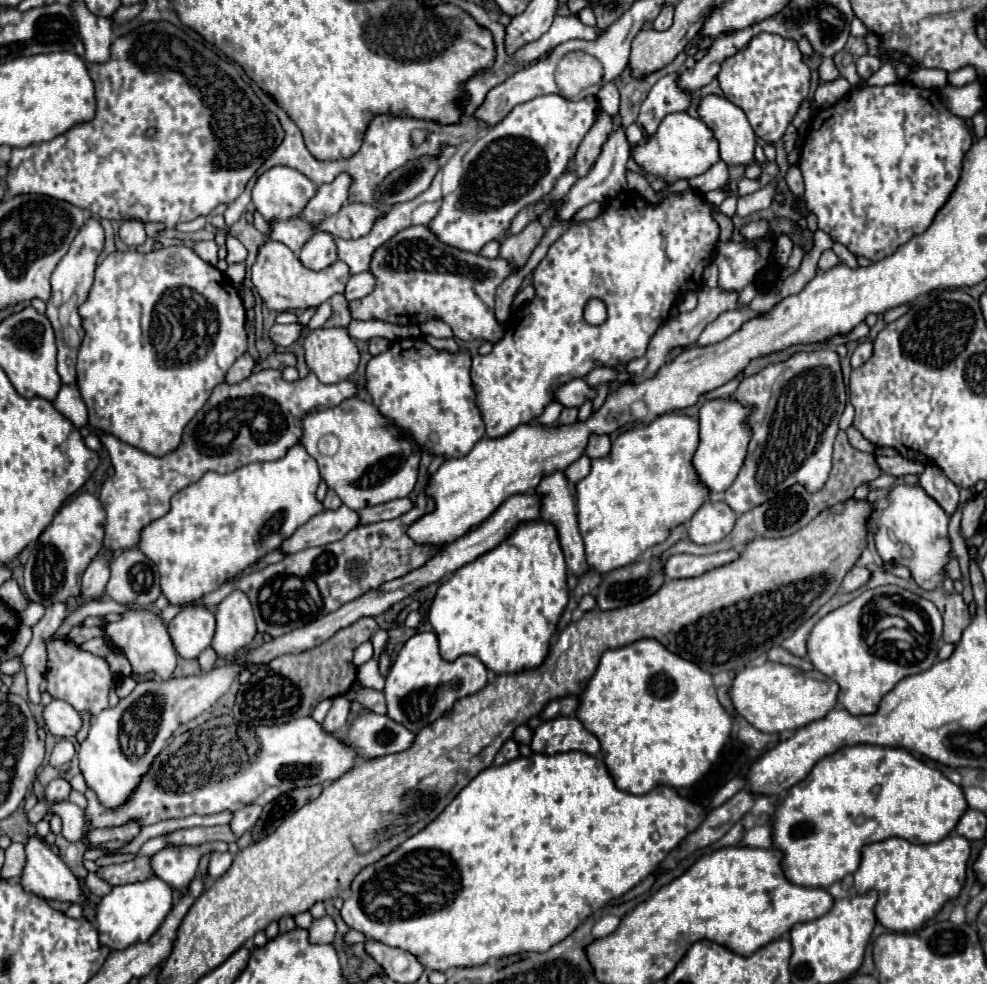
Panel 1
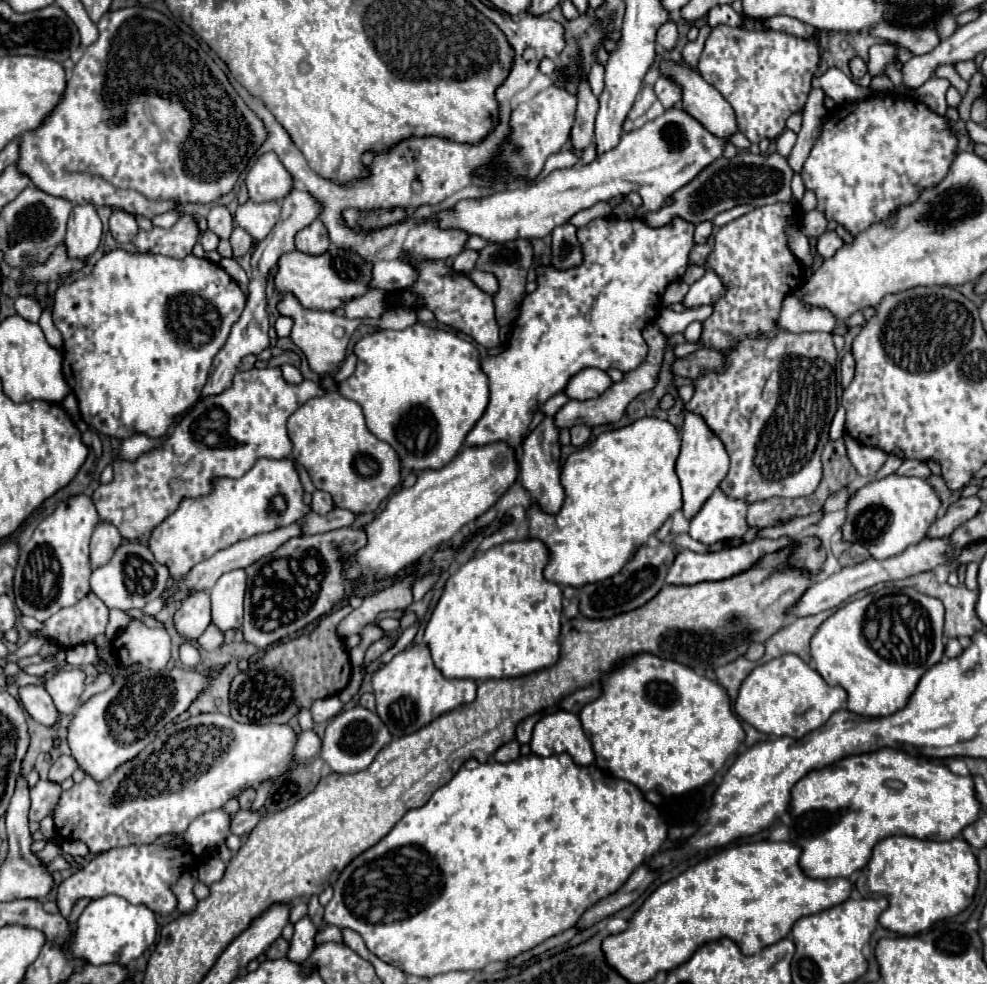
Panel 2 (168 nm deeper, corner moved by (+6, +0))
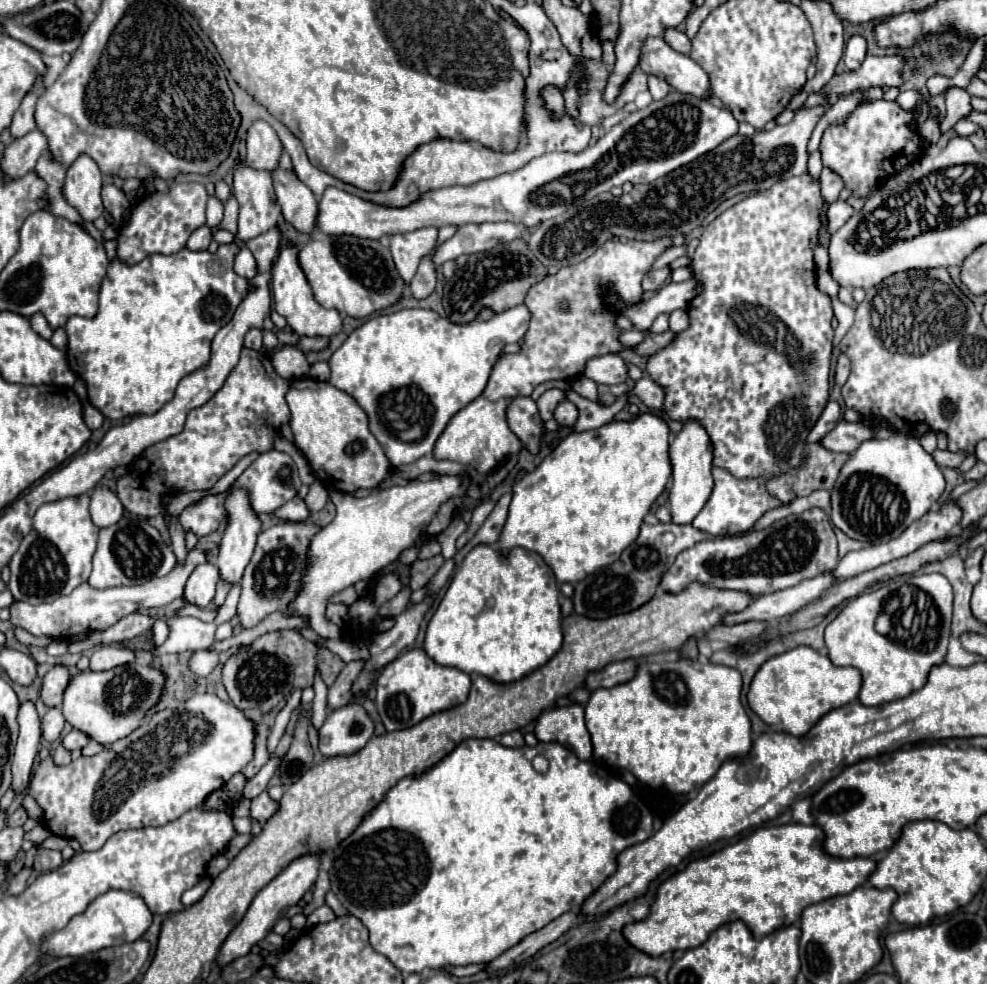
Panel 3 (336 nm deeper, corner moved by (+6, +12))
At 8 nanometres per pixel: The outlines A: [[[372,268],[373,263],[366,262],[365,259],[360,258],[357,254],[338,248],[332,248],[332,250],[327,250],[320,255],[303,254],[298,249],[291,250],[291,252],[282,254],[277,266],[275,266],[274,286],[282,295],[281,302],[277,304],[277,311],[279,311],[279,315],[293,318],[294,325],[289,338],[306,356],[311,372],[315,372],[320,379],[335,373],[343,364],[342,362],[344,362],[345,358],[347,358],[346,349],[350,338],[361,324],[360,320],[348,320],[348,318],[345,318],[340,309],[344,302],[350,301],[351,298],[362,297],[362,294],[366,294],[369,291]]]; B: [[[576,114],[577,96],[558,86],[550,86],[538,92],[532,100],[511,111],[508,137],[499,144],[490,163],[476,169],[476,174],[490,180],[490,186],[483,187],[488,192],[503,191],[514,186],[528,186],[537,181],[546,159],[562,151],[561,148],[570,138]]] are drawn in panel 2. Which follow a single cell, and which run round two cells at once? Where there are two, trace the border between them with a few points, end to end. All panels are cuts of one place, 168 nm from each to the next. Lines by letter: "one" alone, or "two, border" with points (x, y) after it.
A: two, border (282, 296), (285, 293), (291, 293), (301, 305), (308, 309), (339, 312)
B: one

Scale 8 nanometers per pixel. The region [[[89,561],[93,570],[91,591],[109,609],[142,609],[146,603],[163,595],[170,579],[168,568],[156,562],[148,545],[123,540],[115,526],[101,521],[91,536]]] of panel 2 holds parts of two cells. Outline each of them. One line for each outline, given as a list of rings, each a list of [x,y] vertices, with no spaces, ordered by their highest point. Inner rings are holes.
[[[100,521],[95,527],[89,544],[91,570],[106,566],[122,541],[121,534],[115,526]]]
[[[123,540],[110,562],[106,563],[106,566],[93,570],[90,588],[106,604],[107,608],[126,611],[130,608],[142,609],[146,603],[163,595],[169,579],[168,568],[156,562],[148,545]]]

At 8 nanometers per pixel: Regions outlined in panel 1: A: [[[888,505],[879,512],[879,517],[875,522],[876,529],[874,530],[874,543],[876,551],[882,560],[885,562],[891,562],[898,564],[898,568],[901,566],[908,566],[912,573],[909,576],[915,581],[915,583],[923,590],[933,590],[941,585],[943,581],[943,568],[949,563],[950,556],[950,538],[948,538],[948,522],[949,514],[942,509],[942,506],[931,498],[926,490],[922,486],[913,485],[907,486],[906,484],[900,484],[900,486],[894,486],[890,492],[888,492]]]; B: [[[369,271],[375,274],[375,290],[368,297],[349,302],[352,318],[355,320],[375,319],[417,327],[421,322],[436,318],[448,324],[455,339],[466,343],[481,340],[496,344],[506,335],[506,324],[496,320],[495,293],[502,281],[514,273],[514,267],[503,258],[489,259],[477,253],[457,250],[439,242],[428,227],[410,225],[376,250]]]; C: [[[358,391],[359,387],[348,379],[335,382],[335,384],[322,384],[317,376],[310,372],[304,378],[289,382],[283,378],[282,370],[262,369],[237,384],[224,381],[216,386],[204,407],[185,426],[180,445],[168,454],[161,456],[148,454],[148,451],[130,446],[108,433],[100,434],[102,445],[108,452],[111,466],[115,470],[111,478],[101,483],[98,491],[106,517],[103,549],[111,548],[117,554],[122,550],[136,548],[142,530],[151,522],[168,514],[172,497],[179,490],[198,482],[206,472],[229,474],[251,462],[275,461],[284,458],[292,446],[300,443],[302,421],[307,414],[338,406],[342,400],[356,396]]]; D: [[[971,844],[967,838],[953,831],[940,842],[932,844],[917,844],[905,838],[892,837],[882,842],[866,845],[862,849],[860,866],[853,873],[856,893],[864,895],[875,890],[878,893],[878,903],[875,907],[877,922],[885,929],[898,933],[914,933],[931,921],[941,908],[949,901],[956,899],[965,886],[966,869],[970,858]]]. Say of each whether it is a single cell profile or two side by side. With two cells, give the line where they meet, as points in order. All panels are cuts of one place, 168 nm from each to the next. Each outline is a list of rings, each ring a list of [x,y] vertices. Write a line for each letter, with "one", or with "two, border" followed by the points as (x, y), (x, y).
A: one
B: one
C: one
D: one

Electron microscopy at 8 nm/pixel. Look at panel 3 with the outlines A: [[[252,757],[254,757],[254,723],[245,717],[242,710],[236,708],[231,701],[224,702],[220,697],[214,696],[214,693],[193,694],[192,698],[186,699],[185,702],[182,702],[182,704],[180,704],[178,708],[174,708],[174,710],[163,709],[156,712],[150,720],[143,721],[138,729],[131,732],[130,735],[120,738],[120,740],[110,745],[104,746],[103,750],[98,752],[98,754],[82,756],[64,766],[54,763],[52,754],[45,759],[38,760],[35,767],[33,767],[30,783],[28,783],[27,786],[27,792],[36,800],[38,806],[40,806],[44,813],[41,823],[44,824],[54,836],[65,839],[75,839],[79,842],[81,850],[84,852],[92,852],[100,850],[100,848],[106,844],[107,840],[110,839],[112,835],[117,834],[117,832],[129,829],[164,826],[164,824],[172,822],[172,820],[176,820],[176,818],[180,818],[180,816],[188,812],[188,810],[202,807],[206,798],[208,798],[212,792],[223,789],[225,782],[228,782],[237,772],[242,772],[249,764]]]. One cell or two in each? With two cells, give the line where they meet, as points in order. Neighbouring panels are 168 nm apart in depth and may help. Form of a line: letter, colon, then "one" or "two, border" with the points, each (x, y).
A: one

